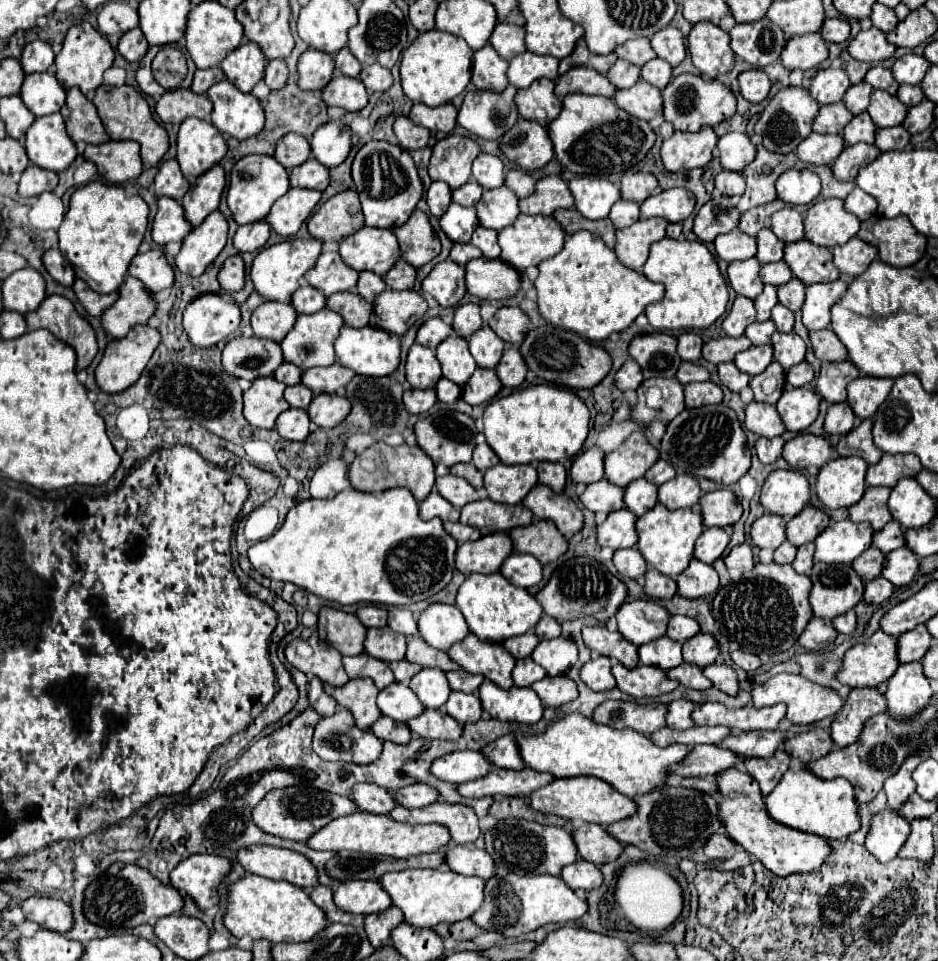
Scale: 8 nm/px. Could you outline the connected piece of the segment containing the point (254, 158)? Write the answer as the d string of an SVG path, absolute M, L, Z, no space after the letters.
M246 155L232 169L230 189L228 189L228 207L238 225L254 223L264 219L270 213L270 207L274 205L274 201L282 197L288 189L290 189L288 171L272 155Z

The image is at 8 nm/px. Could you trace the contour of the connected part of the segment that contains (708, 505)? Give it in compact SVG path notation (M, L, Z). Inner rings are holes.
M718 489L700 497L706 527L730 527L742 517L742 505L730 489Z

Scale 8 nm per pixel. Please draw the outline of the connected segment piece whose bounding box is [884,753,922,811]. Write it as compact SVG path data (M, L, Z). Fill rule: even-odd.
M912 753L906 757L906 761L902 763L902 767L898 769L898 773L890 779L886 779L884 783L884 791L888 795L888 805L896 811L896 807L900 807L906 799L908 793L914 793L914 779L912 779L912 771L916 769L916 765L922 761L920 753Z

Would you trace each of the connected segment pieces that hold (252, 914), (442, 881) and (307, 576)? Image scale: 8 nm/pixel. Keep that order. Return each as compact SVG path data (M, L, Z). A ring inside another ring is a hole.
M244 875L228 885L224 927L238 939L248 935L252 939L268 939L270 943L300 943L312 939L324 925L324 911L320 911L320 907L316 907L312 899L296 885L270 881L256 875Z
M404 869L398 873L384 873L378 883L390 895L392 905L404 913L404 921L414 927L434 927L438 923L468 919L484 899L482 879L456 875L448 869Z
M348 487L332 499L306 499L306 501L298 503L296 507L292 507L286 515L284 525L270 539L264 539L264 541L260 541L260 543L256 543L254 547L248 549L248 559L254 565L254 569L260 571L262 575L266 575L268 579L290 581L290 583L294 583L294 585L298 585L298 587L302 587L302 589L318 595L318 597L324 597L324 599L330 599L330 601L336 601L336 603L342 603L342 605L352 605L352 603L360 603L360 601L380 603L380 605L410 605L410 603L424 601L424 599L436 595L438 591L442 591L450 583L454 567L456 567L454 565L456 547L458 547L458 541L444 531L442 521L438 517L434 517L430 521L422 521L418 517L418 501L412 497L412 493L406 487L388 489L388 491L382 491L380 495L364 493L364 491L358 491L354 487Z

